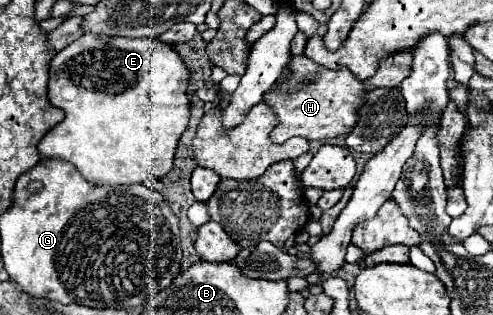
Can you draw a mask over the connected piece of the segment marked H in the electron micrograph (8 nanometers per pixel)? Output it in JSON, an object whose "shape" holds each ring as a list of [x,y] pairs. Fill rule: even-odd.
{"shape":[[[306,56],[290,58],[290,68],[294,70],[292,78],[286,82],[276,82],[276,86],[264,94],[280,124],[272,130],[272,140],[276,144],[284,144],[292,136],[300,136],[306,140],[330,140],[338,136],[348,136],[350,130],[358,122],[358,110],[366,102],[366,88],[348,68],[328,70],[312,64]],[[316,74],[316,82],[304,84],[302,78]]]}

